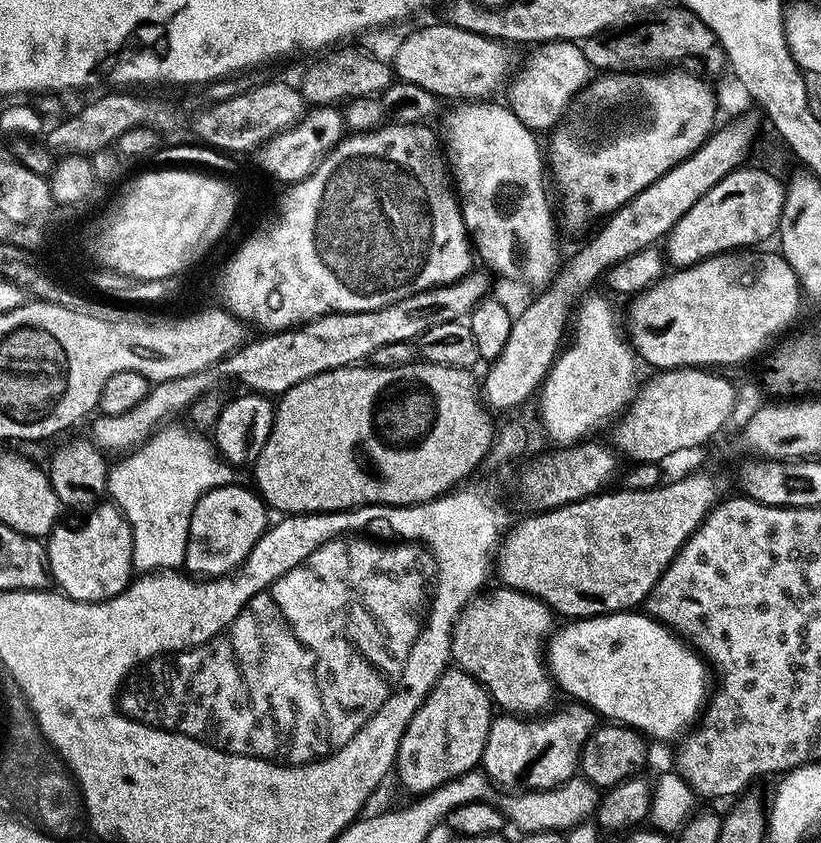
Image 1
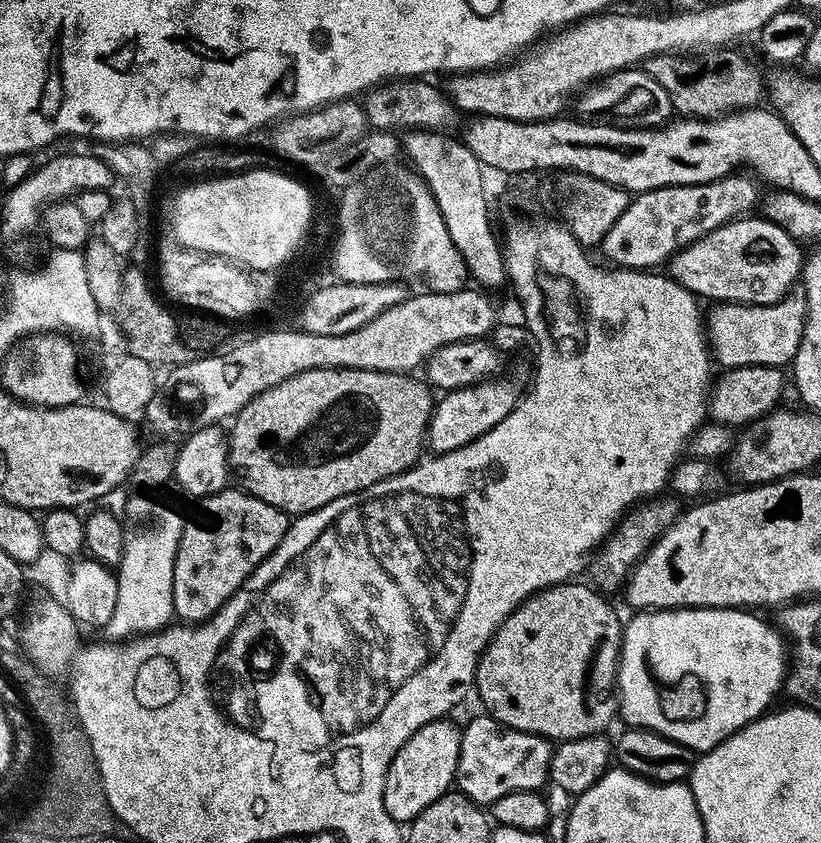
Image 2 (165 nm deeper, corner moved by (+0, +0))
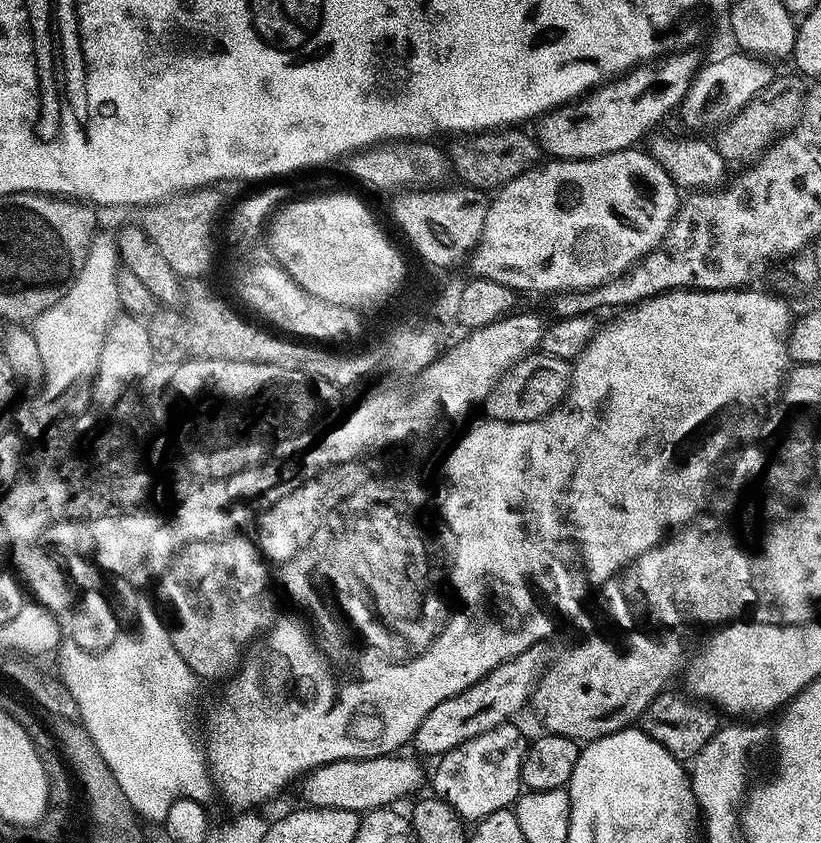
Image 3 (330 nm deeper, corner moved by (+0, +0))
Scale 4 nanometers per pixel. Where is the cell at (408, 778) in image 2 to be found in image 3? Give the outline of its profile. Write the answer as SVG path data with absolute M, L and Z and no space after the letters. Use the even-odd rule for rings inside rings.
M405 754L372 756L368 760L343 759L313 768L299 781L300 796L305 805L314 808L350 808L357 814L384 810L395 800L416 792L426 784L426 768Z

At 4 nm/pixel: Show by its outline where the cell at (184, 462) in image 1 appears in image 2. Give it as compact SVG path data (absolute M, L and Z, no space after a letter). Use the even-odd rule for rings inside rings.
M148 500L134 501L132 516L136 520L152 519L152 524L138 529L133 536L131 533L124 541L122 562L116 572L118 606L106 626L107 639L112 642L126 642L137 634L161 631L174 620L174 570L186 523L174 509L155 508Z

